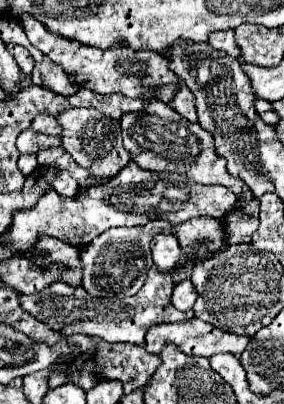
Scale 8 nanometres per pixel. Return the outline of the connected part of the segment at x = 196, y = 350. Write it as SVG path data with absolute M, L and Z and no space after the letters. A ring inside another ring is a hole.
M195 317L187 323L163 323L151 327L147 331L145 349L157 355L167 341L175 343L187 355L213 357L217 353L241 355L251 339L243 335L229 335Z

